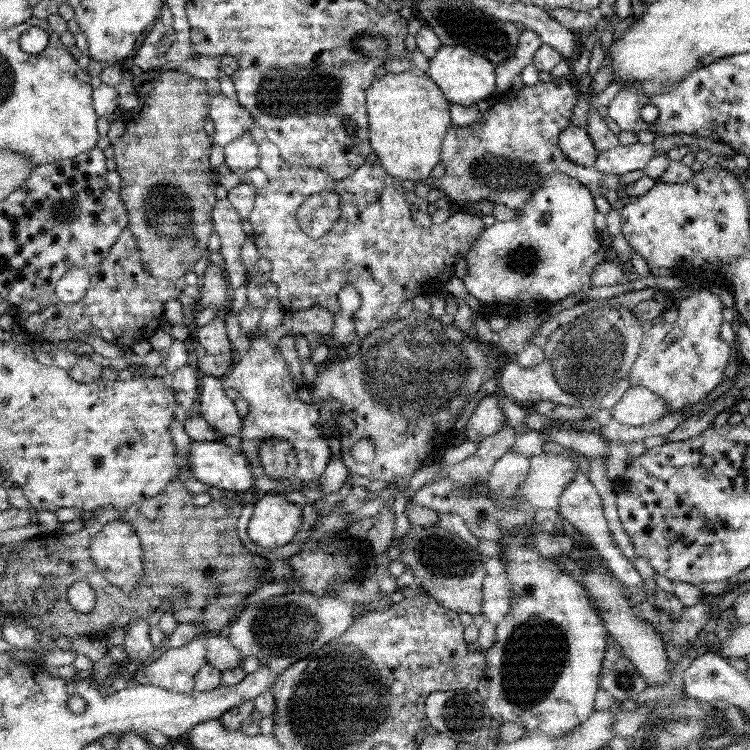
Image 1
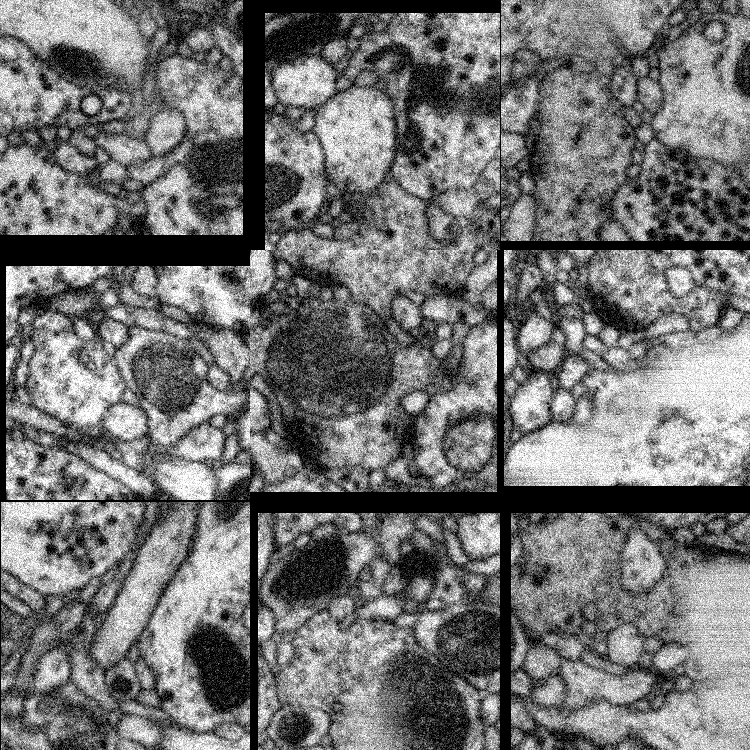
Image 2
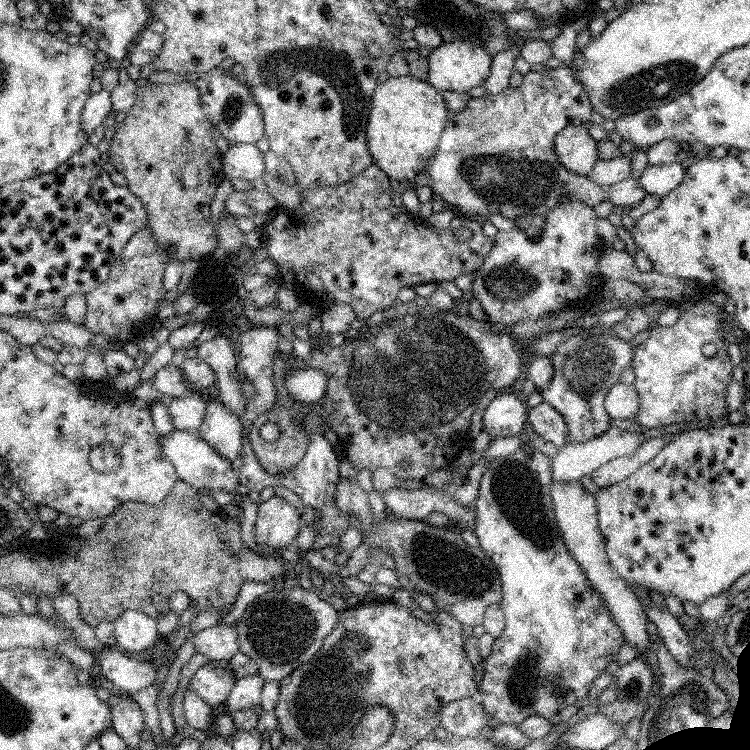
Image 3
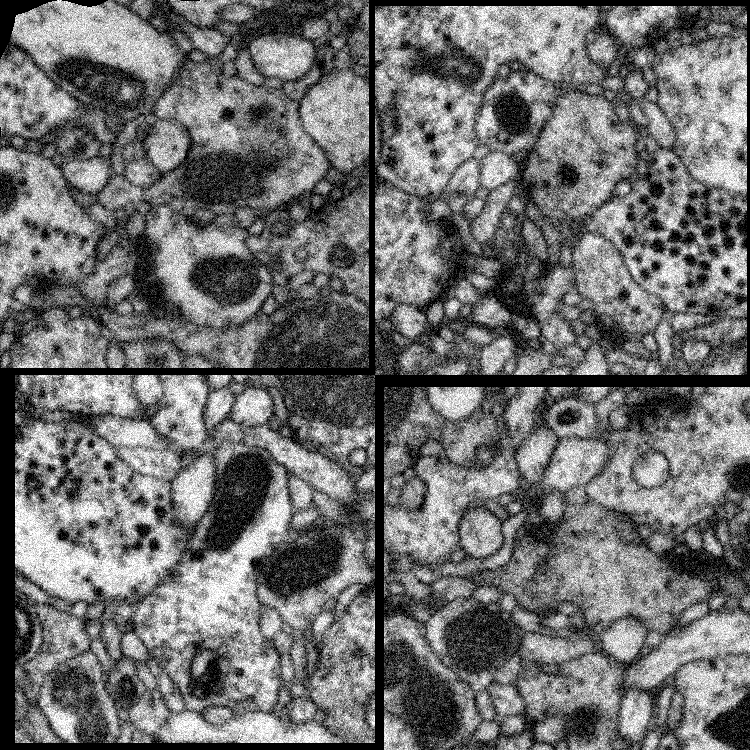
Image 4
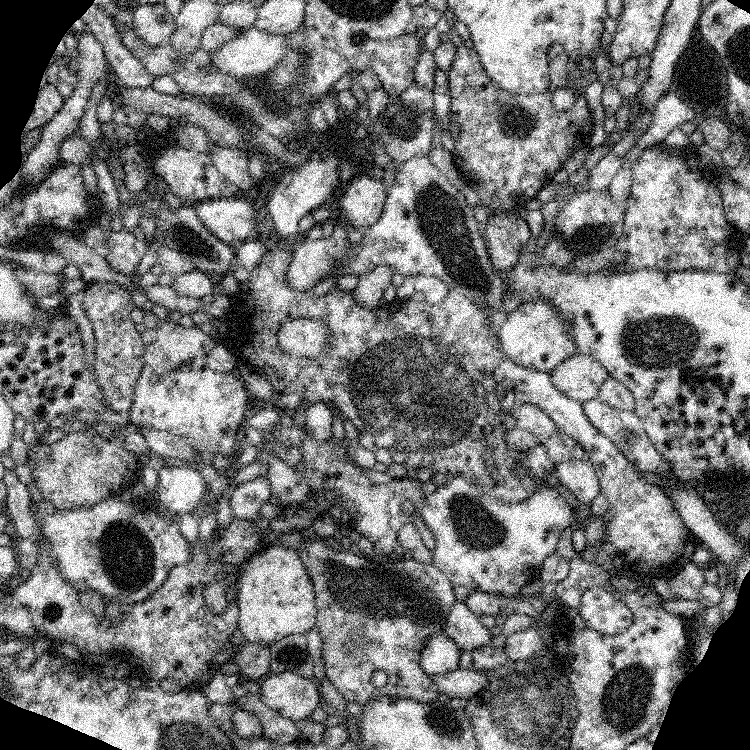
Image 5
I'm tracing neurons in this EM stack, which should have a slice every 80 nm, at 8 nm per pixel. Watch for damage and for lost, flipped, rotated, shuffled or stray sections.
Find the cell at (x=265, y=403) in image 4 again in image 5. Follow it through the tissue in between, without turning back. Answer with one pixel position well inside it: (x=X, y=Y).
(x=528, y=416)

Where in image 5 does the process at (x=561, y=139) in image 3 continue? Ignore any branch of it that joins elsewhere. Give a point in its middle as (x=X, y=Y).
(x=438, y=654)

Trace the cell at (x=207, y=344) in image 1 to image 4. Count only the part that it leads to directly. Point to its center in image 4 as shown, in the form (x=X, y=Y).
(x=519, y=414)

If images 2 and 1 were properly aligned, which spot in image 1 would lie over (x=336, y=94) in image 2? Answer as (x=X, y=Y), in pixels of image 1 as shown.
(x=427, y=82)

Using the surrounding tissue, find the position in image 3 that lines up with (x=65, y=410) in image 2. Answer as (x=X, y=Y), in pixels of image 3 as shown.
(x=690, y=395)

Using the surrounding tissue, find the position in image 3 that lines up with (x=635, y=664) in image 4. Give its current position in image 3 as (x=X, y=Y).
(x=123, y=653)

